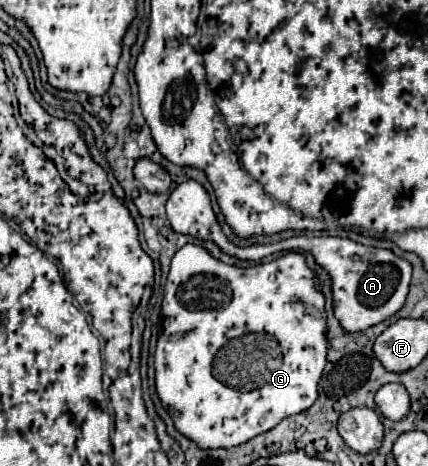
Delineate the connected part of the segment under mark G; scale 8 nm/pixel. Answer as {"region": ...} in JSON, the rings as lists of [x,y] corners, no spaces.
{"region":[[[184,245],[176,255],[172,257],[166,289],[164,289],[164,301],[162,301],[162,335],[158,337],[158,347],[154,353],[154,367],[156,367],[156,391],[162,401],[162,405],[168,409],[172,423],[178,433],[194,441],[200,449],[228,449],[236,447],[240,443],[250,441],[252,437],[276,427],[282,419],[290,415],[298,415],[306,411],[318,397],[318,379],[326,365],[326,311],[324,311],[324,295],[316,289],[316,275],[308,269],[304,257],[300,253],[286,253],[280,259],[274,259],[270,263],[260,263],[256,267],[238,269],[226,263],[220,263],[214,259],[204,247],[200,245]]]}

